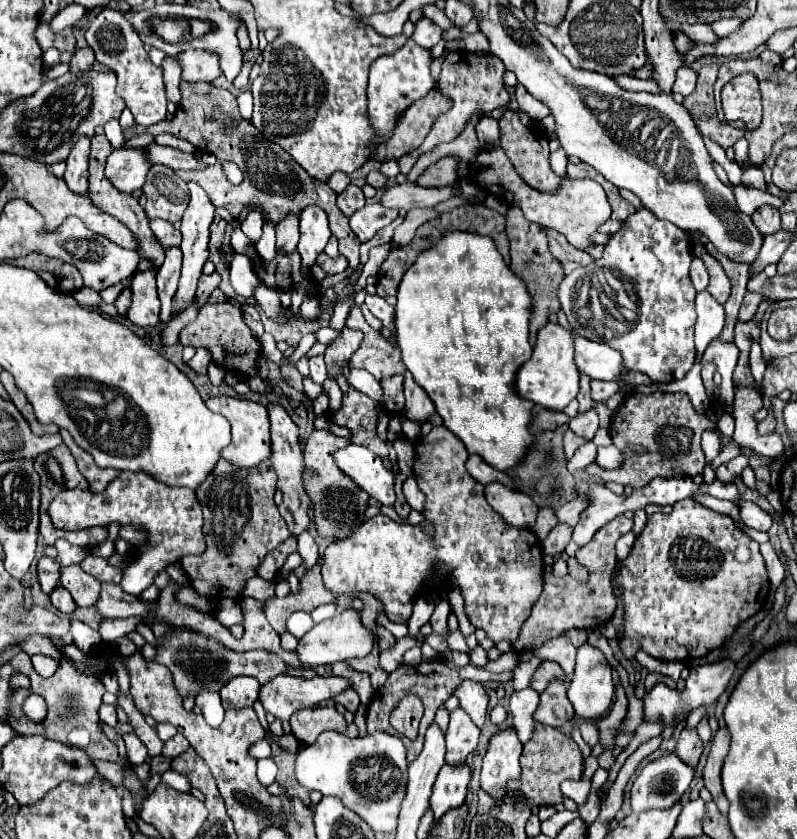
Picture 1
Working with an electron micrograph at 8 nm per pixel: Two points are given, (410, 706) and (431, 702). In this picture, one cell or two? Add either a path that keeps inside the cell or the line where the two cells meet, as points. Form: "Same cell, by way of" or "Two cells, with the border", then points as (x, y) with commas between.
Two cells, with the border (404, 737), (409, 738), (411, 741), (417, 740), (419, 725), (423, 718), (421, 700), (418, 696), (412, 694)

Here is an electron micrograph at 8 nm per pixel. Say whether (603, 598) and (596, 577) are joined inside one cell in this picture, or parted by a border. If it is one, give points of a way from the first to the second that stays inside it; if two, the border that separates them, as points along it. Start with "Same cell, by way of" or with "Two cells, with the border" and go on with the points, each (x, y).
Same cell, by way of (599, 590)

